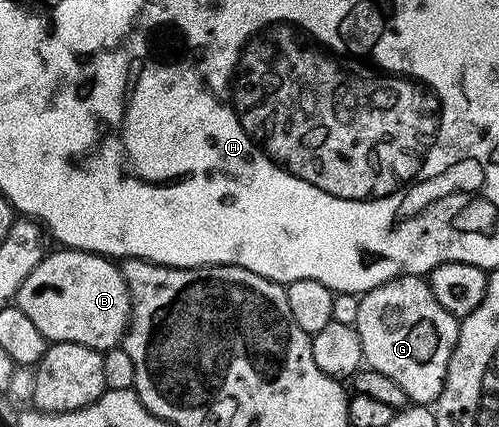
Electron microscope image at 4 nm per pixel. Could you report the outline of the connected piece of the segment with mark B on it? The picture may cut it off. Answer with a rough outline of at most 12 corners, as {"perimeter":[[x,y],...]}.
{"perimeter":[[54,249],[16,306],[50,343],[111,351],[130,326],[121,266]]}

